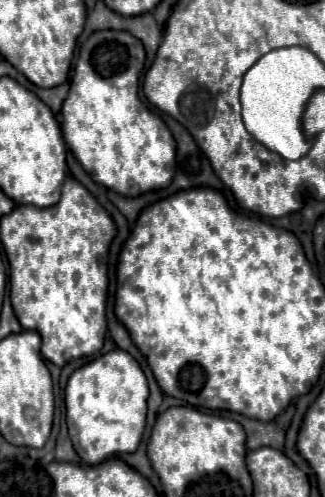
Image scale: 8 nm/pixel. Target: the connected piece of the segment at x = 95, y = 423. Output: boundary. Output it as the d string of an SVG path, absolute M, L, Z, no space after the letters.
M113 349L73 371L65 387L65 407L69 437L81 461L97 465L115 453L133 453L145 429L147 397L147 379L127 351Z

